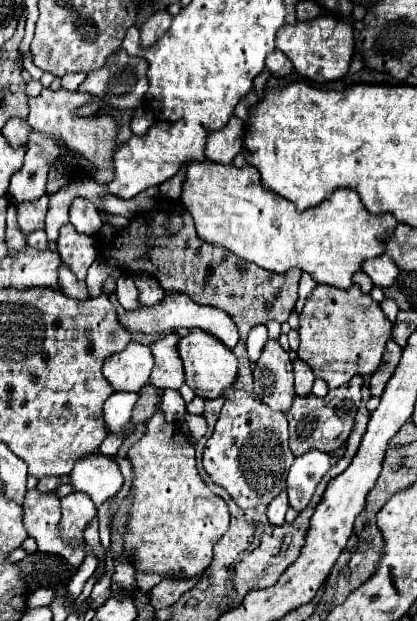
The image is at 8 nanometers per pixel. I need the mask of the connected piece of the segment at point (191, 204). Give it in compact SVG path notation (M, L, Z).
M211 160L191 162L187 166L187 180L183 184L181 202L195 218L197 234L201 240L213 246L223 246L231 250L233 254L237 254L239 258L253 262L271 272L287 272L289 268L301 268L303 272L311 274L315 282L329 284L341 290L351 288L349 286L353 284L351 278L353 274L363 270L365 260L383 254L385 240L393 234L393 228L397 228L399 224L395 216L391 214L367 212L359 200L359 194L351 188L337 188L321 204L299 212L293 202L281 198L275 192L265 190L261 186L259 172L253 166L247 164L243 168L235 168L233 164L225 166L225 164L217 164Z

